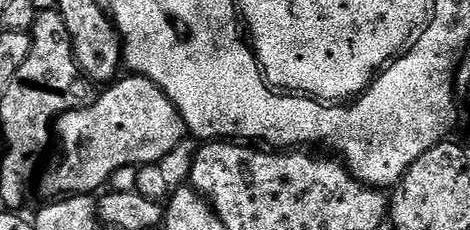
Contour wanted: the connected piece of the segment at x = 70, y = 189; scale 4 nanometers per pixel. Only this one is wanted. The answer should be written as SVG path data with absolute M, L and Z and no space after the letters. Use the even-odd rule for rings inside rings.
M133 74L128 77L132 79L124 78L117 78L107 89L101 90L87 107L77 107L74 111L66 111L56 120L54 150L51 152L52 164L44 175L44 191L48 197L99 192L105 186L103 183L111 175L118 174L123 167L135 168L137 165L159 164L164 161L160 159L166 158L183 141L184 135L186 136L184 119L170 101L168 94L158 84L152 83L142 75Z

